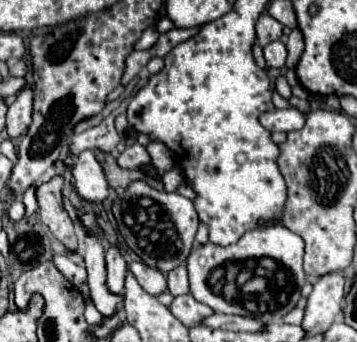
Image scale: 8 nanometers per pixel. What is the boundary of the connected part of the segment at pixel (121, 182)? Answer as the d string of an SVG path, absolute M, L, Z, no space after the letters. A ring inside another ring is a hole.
M97 152L97 160L99 164L103 166L105 170L105 176L107 176L107 182L113 190L117 188L127 188L131 182L135 180L141 180L145 174L141 170L123 170L119 168L117 160L111 156L111 154L105 154L105 152Z

